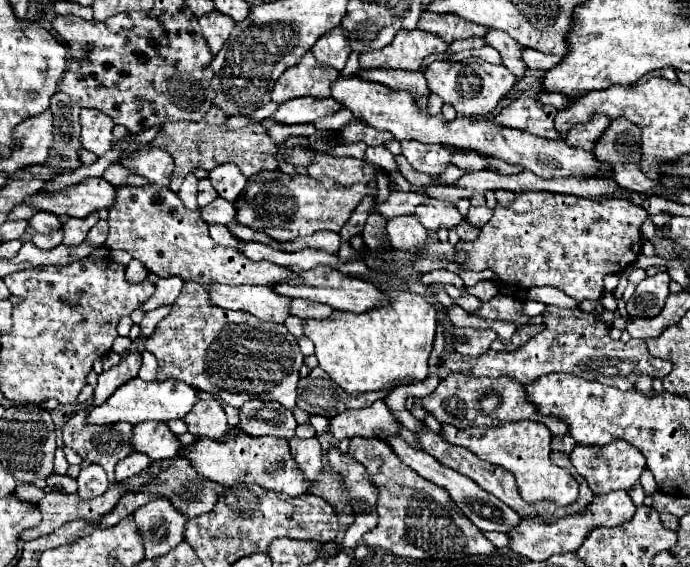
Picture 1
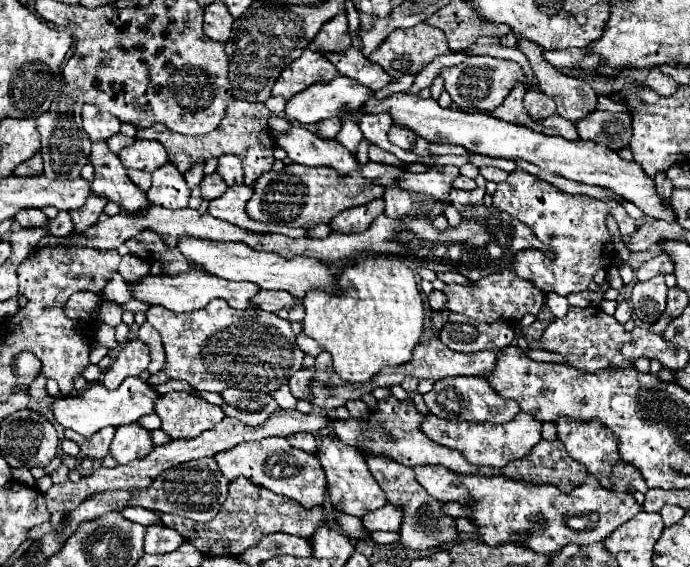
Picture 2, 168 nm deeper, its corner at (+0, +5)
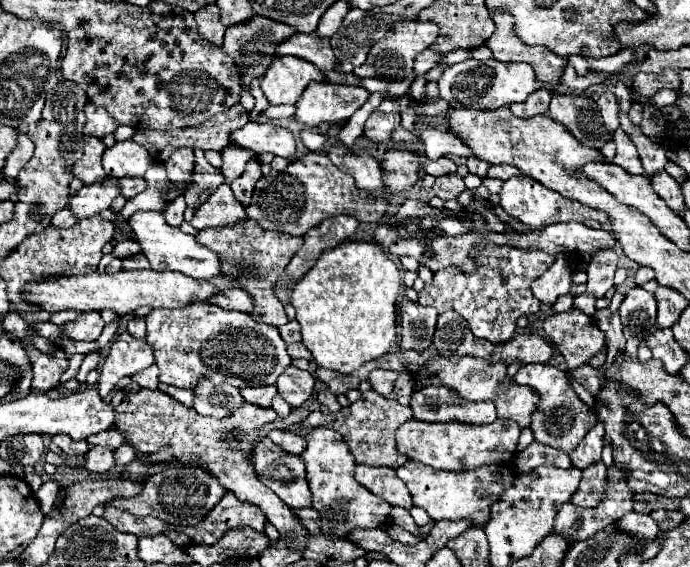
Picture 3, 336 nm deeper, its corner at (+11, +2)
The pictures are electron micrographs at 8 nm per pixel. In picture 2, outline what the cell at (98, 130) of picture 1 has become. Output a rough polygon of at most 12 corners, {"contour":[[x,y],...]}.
{"contour":[[84,105],[84,131],[90,141],[120,133],[120,119]]}

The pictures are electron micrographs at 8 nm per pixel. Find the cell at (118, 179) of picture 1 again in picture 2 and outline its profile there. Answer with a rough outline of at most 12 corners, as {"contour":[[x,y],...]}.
{"contour":[[130,169],[130,179],[144,193],[150,189],[148,173]]}

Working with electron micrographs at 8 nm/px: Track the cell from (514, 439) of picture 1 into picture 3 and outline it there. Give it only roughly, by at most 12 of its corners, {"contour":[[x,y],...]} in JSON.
{"contour":[[409,420],[397,448],[437,470],[511,462],[513,420]]}

